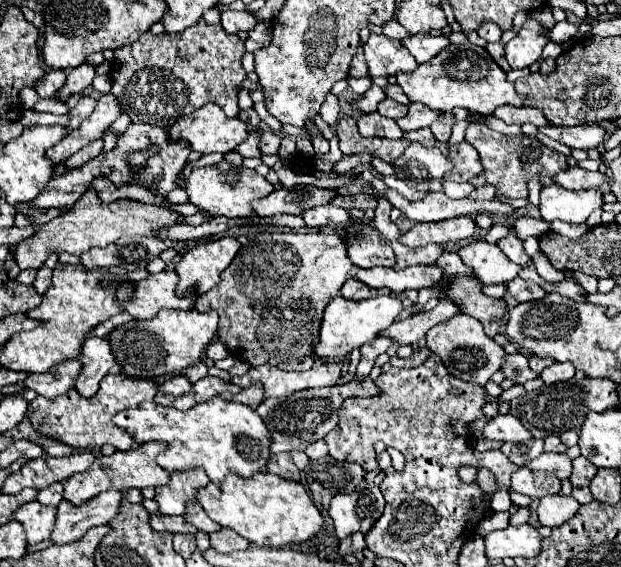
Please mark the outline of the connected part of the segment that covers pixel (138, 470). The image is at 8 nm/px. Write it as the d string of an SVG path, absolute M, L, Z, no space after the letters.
M149 441L139 445L137 449L129 449L129 451L115 451L109 457L99 457L93 461L93 465L77 475L71 475L69 479L63 481L63 499L69 501L71 505L79 507L81 503L85 503L87 499L93 499L95 495L109 491L109 489L119 489L125 491L129 487L161 487L165 483L169 483L169 473L163 471L157 465L157 455L165 449L165 443L161 441Z

